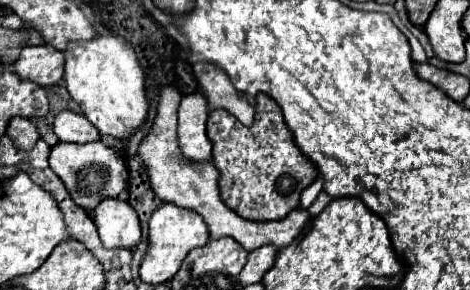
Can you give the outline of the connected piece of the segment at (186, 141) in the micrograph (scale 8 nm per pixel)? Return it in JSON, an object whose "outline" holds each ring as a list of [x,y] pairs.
{"outline":[[[187,95],[179,107],[179,125],[177,125],[177,143],[187,161],[205,163],[211,161],[211,141],[205,133],[207,121],[207,101],[203,95]]]}

